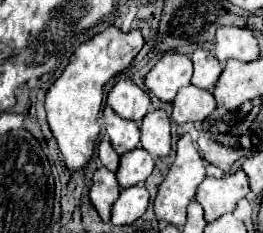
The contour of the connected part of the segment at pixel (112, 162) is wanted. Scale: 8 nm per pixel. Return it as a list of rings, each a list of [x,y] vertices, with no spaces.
[[[102,139],[102,143],[98,145],[98,157],[102,161],[102,165],[108,169],[108,171],[116,171],[118,169],[118,153],[112,149],[112,145],[108,143],[108,139]]]

